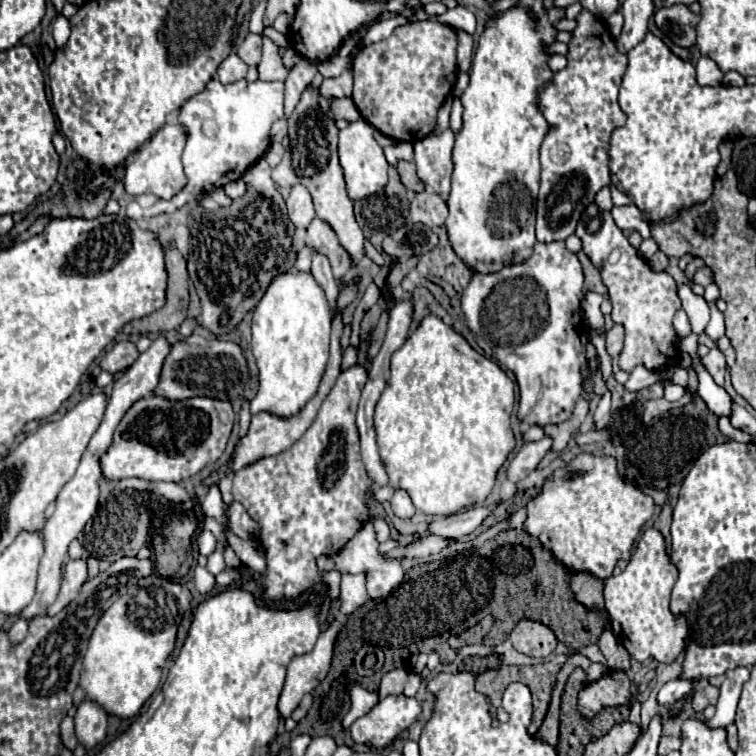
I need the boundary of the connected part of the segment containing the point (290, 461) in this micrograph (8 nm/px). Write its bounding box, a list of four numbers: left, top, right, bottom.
[232,364,372,604]

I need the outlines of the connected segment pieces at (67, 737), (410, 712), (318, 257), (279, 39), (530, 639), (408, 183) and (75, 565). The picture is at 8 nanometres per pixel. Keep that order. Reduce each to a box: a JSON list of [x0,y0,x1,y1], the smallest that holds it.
[[60,716,78,750],[350,694,422,750],[312,254,338,316],[264,28,290,50],[510,620,556,658],[396,160,424,192],[48,560,88,616]]

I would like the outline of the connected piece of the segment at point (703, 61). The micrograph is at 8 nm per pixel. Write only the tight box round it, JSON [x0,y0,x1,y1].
[696,56,724,86]

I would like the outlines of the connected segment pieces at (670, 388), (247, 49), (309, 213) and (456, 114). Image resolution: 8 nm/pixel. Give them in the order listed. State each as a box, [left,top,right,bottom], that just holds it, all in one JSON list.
[[666,382,692,400],[236,34,262,66],[288,186,314,228],[450,98,462,132]]

